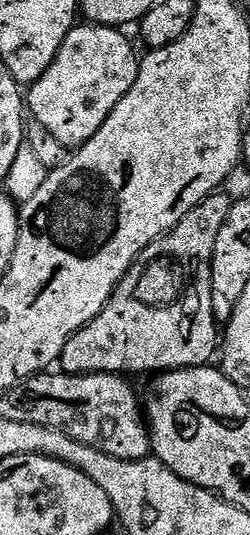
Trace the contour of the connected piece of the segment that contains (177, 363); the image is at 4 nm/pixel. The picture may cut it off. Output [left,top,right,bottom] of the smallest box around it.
[59,193,233,377]

